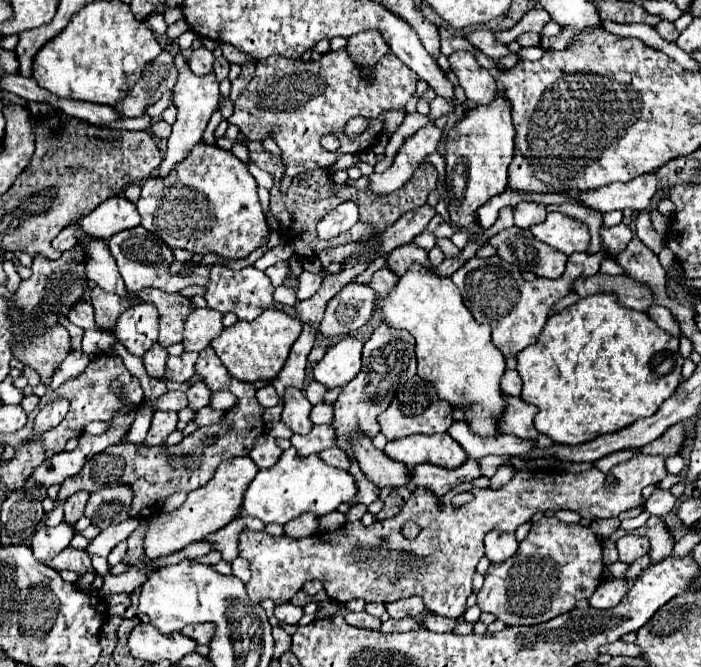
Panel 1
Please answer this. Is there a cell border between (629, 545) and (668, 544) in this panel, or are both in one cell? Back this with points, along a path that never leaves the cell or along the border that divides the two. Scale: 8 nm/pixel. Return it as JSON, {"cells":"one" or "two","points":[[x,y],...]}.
{"cells":"two","points":[[615,542],[629,533],[644,537],[649,542],[649,552],[647,555]]}

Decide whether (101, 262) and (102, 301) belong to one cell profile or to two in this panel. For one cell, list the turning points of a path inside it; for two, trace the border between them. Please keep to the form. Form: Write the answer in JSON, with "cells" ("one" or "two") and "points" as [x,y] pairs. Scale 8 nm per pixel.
{"cells":"two","points":[[98,287],[106,292],[123,296],[133,305]]}

